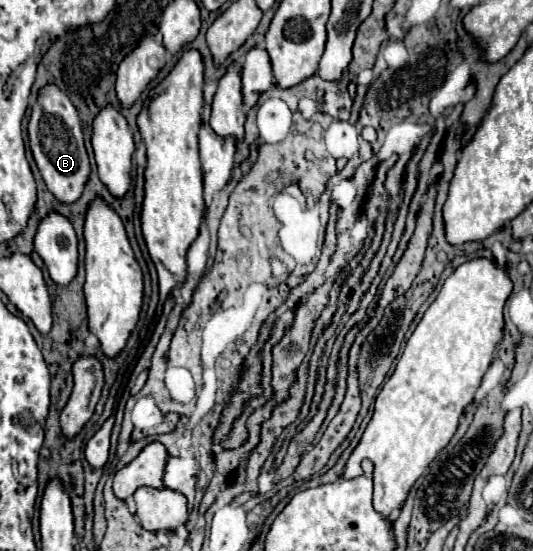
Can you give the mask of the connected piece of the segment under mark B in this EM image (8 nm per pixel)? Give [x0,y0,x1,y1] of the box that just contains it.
[28,85,90,203]

